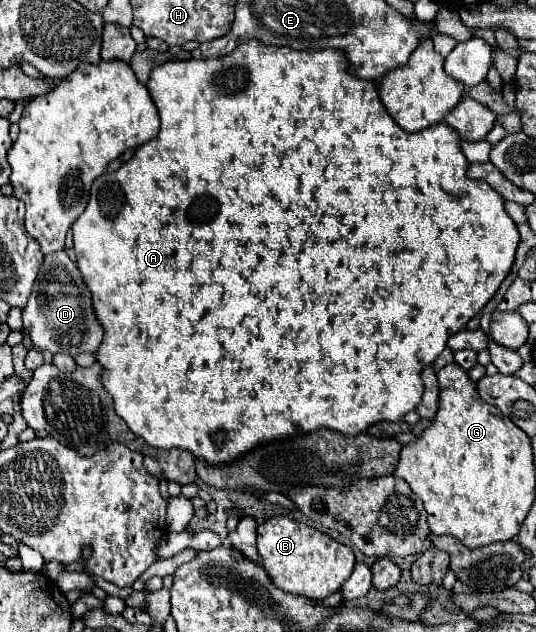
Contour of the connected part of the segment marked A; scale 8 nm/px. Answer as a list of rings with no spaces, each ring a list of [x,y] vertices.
[[[252,40],[246,42],[244,46],[236,48],[232,54],[224,56],[224,58],[204,58],[204,60],[176,60],[176,62],[164,62],[160,66],[156,66],[150,72],[150,80],[148,80],[148,90],[150,96],[162,116],[162,132],[150,140],[148,144],[142,144],[134,156],[122,164],[116,172],[112,174],[102,174],[100,178],[94,180],[92,190],[90,190],[90,202],[86,206],[86,210],[76,218],[76,222],[72,224],[72,234],[74,234],[74,250],[76,250],[76,264],[80,268],[80,272],[84,274],[88,288],[92,292],[92,300],[96,304],[96,316],[100,318],[100,324],[104,326],[104,342],[100,344],[100,352],[96,352],[98,362],[104,366],[104,374],[102,374],[102,382],[106,386],[106,390],[110,392],[110,396],[114,398],[114,408],[116,414],[128,424],[128,428],[144,438],[150,446],[154,448],[186,448],[190,450],[196,458],[204,458],[210,464],[220,464],[220,462],[228,462],[238,458],[240,454],[256,448],[258,444],[264,444],[268,440],[280,440],[286,436],[296,434],[300,428],[302,432],[310,432],[310,430],[318,430],[318,428],[330,428],[330,430],[338,430],[344,432],[348,436],[356,436],[360,432],[364,432],[370,424],[382,422],[382,420],[390,420],[390,422],[398,422],[402,420],[404,414],[412,412],[422,398],[422,380],[420,380],[420,372],[422,368],[430,366],[446,348],[446,340],[462,330],[468,320],[472,320],[488,302],[490,298],[496,294],[496,290],[500,288],[502,280],[508,276],[512,264],[514,264],[514,254],[520,242],[520,234],[516,228],[516,222],[508,216],[506,208],[504,208],[504,198],[490,188],[486,182],[480,180],[470,180],[466,176],[468,170],[468,160],[462,154],[460,148],[460,134],[446,126],[444,122],[426,128],[422,132],[406,132],[402,130],[394,118],[388,114],[386,106],[382,104],[380,96],[378,96],[378,84],[372,80],[362,80],[358,76],[352,76],[348,70],[348,58],[344,56],[344,52],[336,50],[336,48],[324,48],[324,50],[290,50],[284,46],[266,46],[260,40]]]

